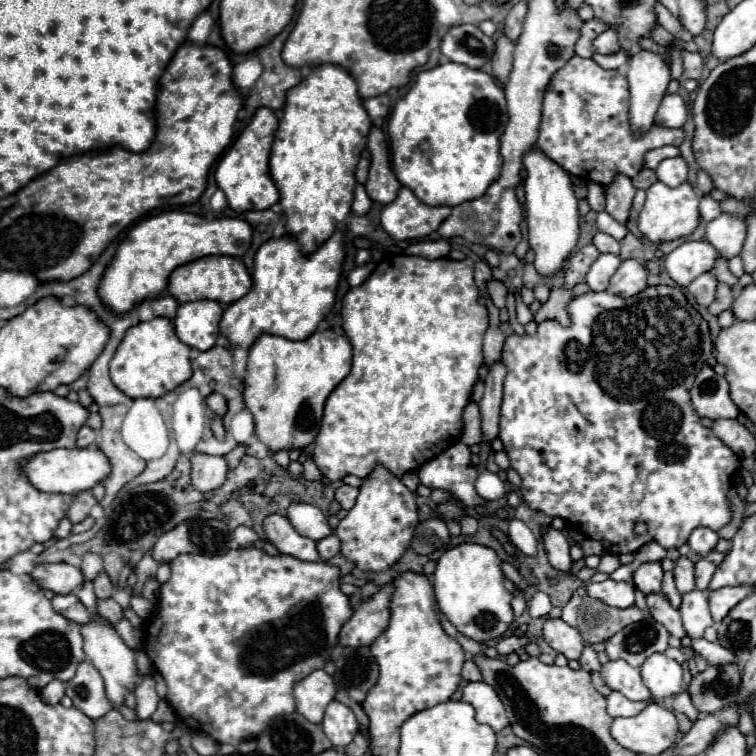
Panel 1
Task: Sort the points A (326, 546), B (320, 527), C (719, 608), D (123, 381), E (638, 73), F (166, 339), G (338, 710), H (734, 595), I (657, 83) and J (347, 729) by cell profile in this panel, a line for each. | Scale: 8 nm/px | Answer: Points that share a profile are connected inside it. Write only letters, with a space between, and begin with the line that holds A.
A
B
C H
D F
E I
G J

